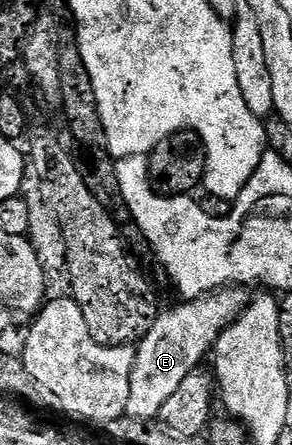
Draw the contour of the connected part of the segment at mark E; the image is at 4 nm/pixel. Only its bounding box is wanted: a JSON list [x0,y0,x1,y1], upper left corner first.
[126,287,251,422]

